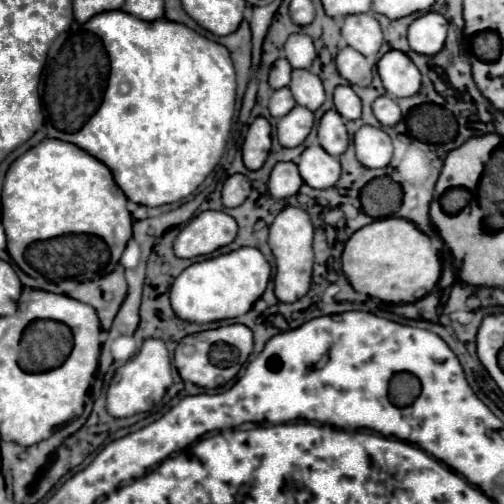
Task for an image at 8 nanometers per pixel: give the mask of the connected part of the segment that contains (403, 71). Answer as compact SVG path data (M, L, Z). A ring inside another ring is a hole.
M388 51L378 61L378 73L386 93L398 97L412 97L420 91L422 75L410 57L402 51Z

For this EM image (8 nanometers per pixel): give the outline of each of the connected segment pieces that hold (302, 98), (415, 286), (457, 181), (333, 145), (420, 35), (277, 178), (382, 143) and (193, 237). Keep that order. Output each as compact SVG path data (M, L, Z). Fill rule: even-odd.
M294 69L292 71L290 91L292 91L296 103L310 109L310 111L316 111L324 103L322 81L306 69Z
M386 217L386 219L376 219L374 223L366 225L364 229L358 229L344 247L342 253L342 271L354 291L376 297L384 303L414 303L422 299L426 293L434 289L434 285L440 279L440 259L438 251L430 243L430 239L416 229L410 221L398 219L398 217Z
M482 135L472 137L462 147L450 151L436 183L436 193L442 193L450 187L464 187L468 191L475 191L492 151L502 141L503 137L498 135Z
M336 109L326 111L324 117L320 119L318 141L324 147L324 151L328 151L334 157L340 157L346 151L348 133L346 133L344 119L340 117L340 113L336 113Z
M426 13L412 21L408 29L410 49L422 55L438 55L444 47L448 21L440 13Z
M276 163L268 179L268 193L274 199L288 199L298 193L302 183L304 181L294 163Z
M364 125L354 135L356 159L370 169L382 169L390 163L392 141L384 129Z
M202 211L176 237L174 253L184 259L210 255L234 241L238 225L224 211Z

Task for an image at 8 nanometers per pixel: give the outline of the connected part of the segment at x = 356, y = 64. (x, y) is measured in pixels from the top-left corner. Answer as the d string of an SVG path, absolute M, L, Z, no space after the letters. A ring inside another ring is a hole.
M352 47L342 49L336 57L336 63L338 63L340 75L346 81L350 81L352 85L368 87L372 83L372 65L370 65L370 61L362 53L354 51Z

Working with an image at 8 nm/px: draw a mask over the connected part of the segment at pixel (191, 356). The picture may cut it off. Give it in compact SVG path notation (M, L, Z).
M240 323L224 325L212 331L202 331L202 333L184 337L176 347L174 365L184 381L190 381L206 389L216 389L236 377L236 373L240 371L240 367L246 363L248 355L252 353L252 347L254 347L252 331L246 325L240 325Z

